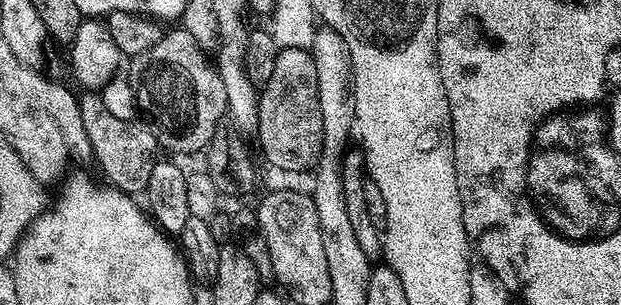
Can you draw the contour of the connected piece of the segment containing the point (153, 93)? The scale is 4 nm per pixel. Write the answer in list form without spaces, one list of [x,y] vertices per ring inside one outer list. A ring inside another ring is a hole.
[[[184,29],[177,31],[166,30],[160,41],[151,45],[147,53],[139,53],[132,56],[129,70],[127,67],[127,76],[130,85],[133,86],[132,98],[137,99],[137,107],[142,111],[144,118],[153,126],[153,132],[157,138],[158,144],[169,151],[178,151],[179,154],[185,155],[188,151],[204,152],[212,141],[216,133],[221,118],[226,118],[229,98],[227,89],[223,89],[223,77],[219,77],[214,60],[207,56],[206,48],[191,37]]]

